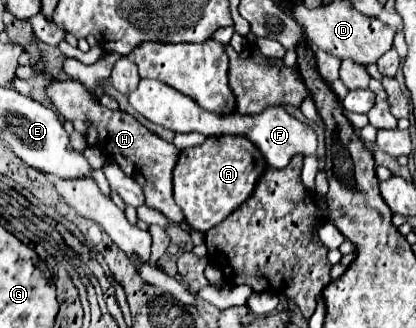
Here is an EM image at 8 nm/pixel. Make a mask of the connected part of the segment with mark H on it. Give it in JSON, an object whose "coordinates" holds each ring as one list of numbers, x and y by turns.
{"coordinates":[[53,81,47,87,47,95,55,103,57,111,67,121,71,121,73,127,77,131,81,131,83,135,85,135,85,127,89,123,95,125,97,131,99,131,97,147,103,149,109,159,117,161,119,167,129,177,135,177,135,179,143,177,143,191,145,191,145,199,147,199,149,207,159,209,173,223,181,223,183,221,183,213,173,201,173,181,171,181,171,177,173,177,175,161,179,157,179,151,177,151,177,147,173,143,167,143,161,137,153,135,133,115,129,115,125,111,111,111,111,109,103,107,97,99,93,99,89,95,89,91,81,83,75,83,75,81]]}

